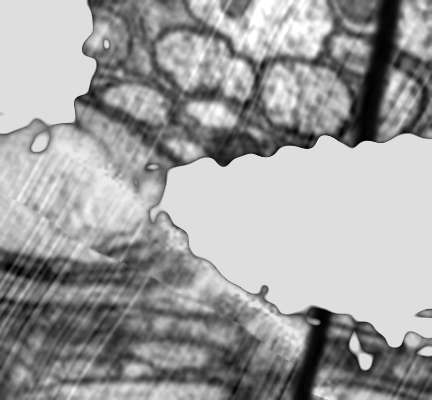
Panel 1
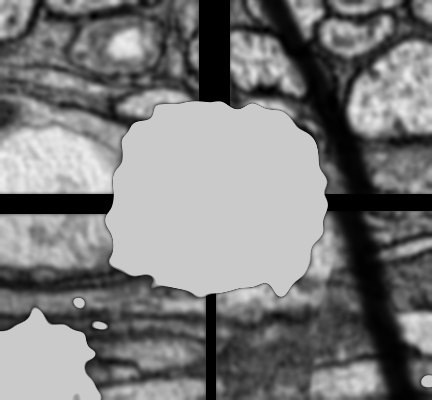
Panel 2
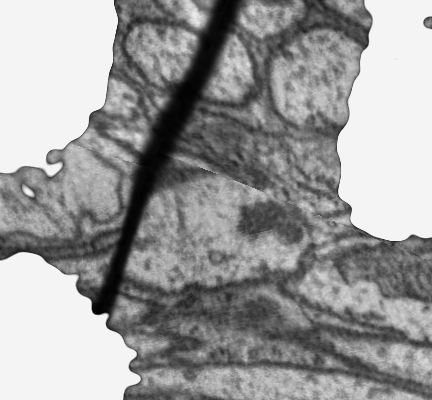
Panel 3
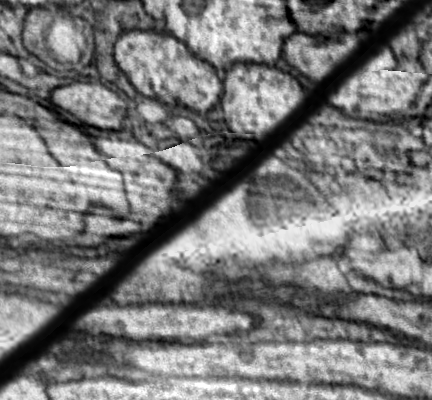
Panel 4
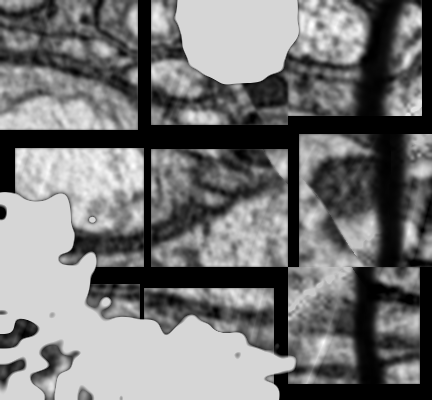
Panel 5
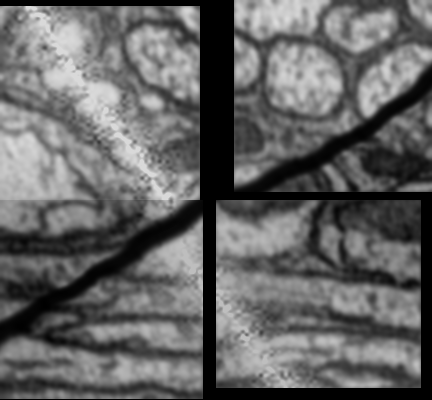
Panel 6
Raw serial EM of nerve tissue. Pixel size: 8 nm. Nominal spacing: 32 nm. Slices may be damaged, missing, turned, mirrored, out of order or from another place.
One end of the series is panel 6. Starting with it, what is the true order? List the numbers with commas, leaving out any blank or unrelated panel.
6, 5, 4, 3, 2, 1

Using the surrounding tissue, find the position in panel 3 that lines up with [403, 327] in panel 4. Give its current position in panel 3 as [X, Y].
[359, 357]

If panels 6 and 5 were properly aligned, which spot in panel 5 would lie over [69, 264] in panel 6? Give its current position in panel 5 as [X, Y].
[139, 257]

